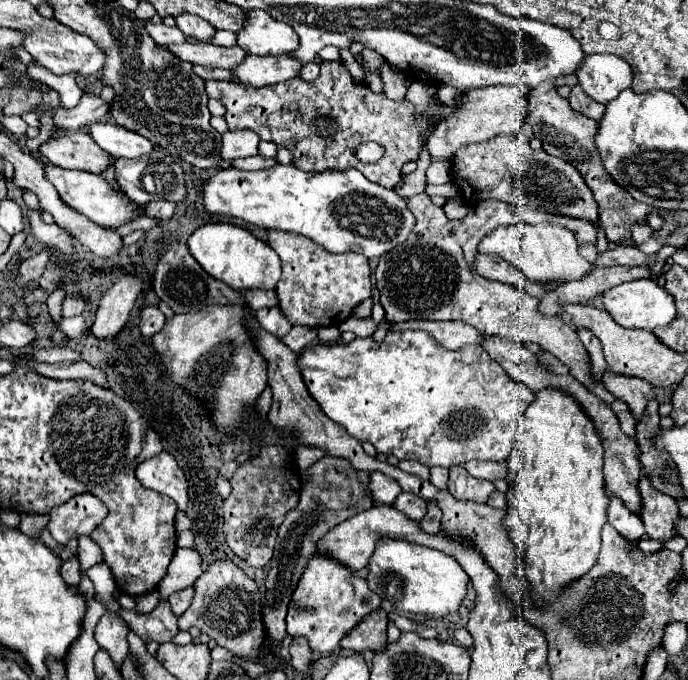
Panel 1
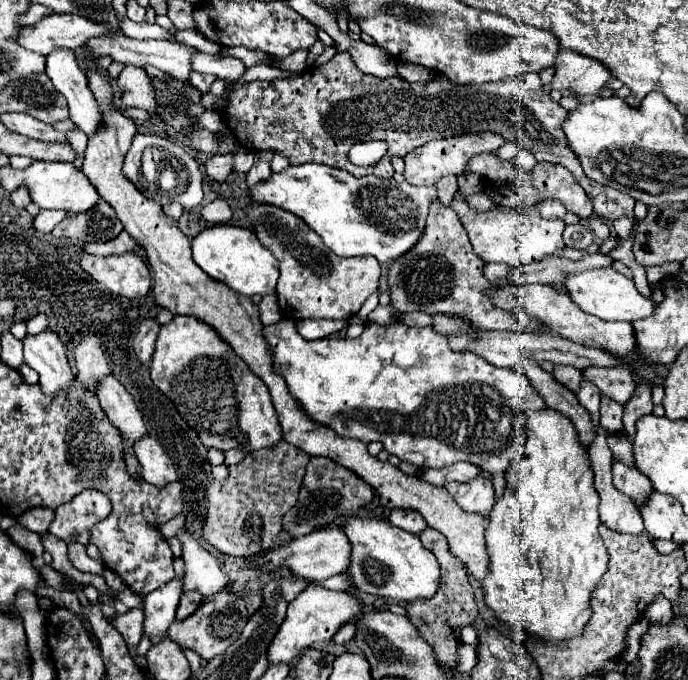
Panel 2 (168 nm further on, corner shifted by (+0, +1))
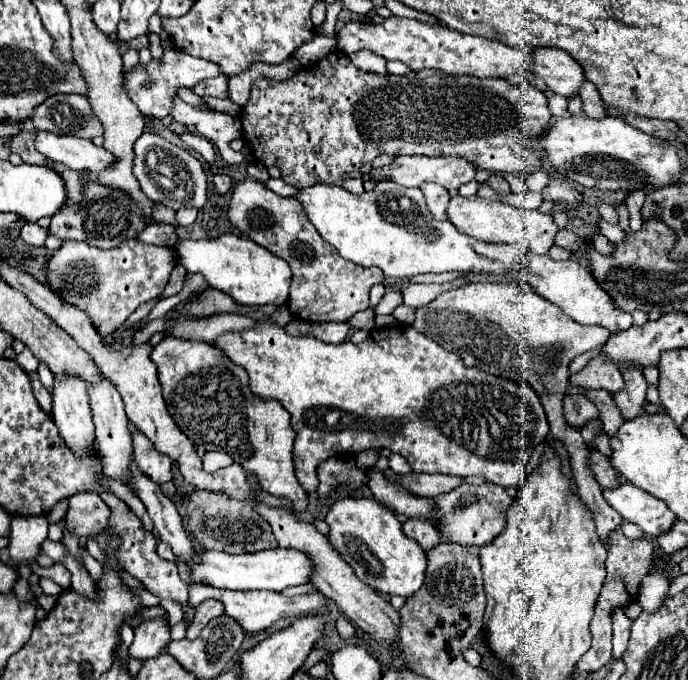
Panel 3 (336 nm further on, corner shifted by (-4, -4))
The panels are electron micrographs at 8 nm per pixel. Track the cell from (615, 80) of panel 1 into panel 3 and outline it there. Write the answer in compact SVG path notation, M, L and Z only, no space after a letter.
M532 48L530 56L534 56L534 64L530 66L530 74L542 78L546 88L560 96L578 94L582 86L584 72L580 64L560 48Z

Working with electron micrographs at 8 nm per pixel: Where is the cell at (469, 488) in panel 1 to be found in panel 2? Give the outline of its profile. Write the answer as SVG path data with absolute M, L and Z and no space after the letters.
M484 477L466 481L466 483L446 483L446 489L464 511L474 511L488 517L488 513L496 503L494 485L490 479L484 479Z

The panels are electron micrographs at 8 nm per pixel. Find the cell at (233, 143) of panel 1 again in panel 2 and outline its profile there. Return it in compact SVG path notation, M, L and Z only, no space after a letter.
M226 153L226 155L212 155L204 163L204 169L206 169L206 175L208 177L212 177L214 181L220 181L222 183L232 173L232 165L234 165L234 155L232 153Z

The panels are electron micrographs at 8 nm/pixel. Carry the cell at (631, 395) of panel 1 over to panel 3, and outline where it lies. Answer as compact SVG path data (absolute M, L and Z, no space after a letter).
M596 354L580 372L570 374L570 384L584 390L602 388L612 394L622 388L622 374L616 364L610 364L610 360L606 360L606 356Z

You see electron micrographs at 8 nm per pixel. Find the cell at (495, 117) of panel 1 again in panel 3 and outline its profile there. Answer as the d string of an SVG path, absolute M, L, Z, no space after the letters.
M396 156L392 164L384 168L372 168L370 178L374 182L396 182L406 188L420 186L422 182L436 182L444 188L460 188L462 184L474 180L476 168L464 158L450 156Z

